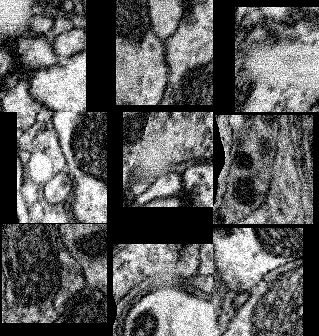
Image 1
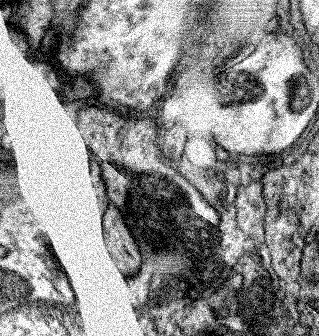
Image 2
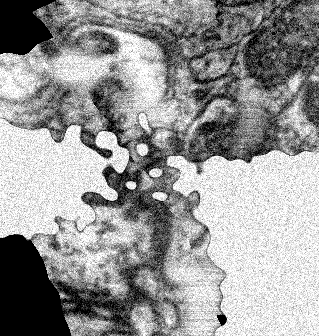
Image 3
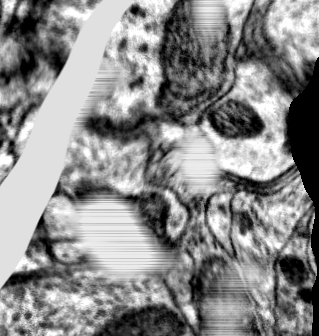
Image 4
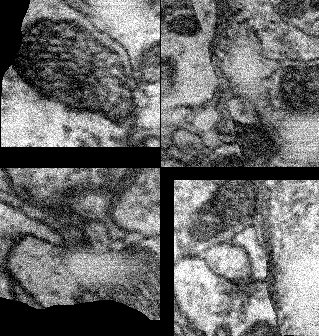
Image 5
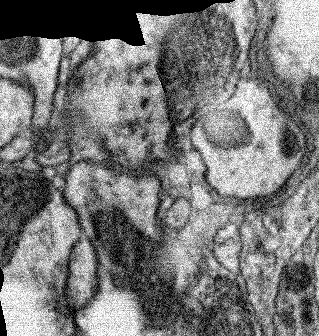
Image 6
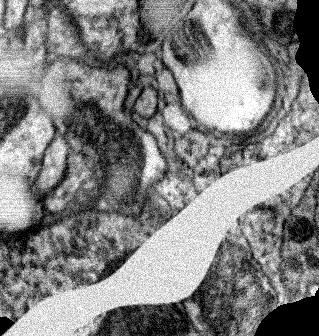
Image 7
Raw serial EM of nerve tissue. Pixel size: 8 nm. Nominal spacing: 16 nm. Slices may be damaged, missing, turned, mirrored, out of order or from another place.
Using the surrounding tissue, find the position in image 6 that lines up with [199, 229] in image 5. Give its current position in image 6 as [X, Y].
[106, 223]

